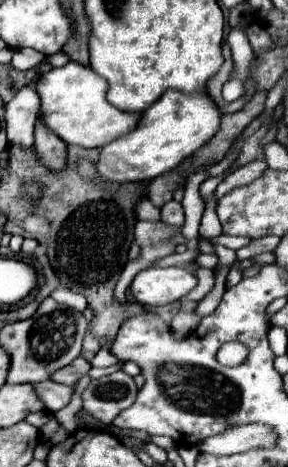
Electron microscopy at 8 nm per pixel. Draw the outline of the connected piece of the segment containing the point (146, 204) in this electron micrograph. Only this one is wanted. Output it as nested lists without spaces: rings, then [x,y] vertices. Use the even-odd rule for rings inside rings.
[[[140,199],[140,203],[136,203],[136,219],[159,221],[160,209],[155,207],[150,199]]]

